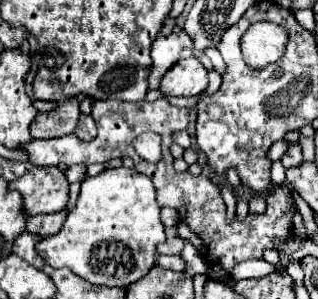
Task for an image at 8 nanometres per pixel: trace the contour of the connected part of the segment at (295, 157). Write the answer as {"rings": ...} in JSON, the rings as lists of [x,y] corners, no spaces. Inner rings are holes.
{"rings":[[[296,141],[296,143],[292,143],[290,147],[288,147],[288,151],[282,155],[282,165],[288,169],[288,167],[292,167],[292,165],[298,165],[298,163],[302,163],[302,147],[300,147],[300,143]]]}

